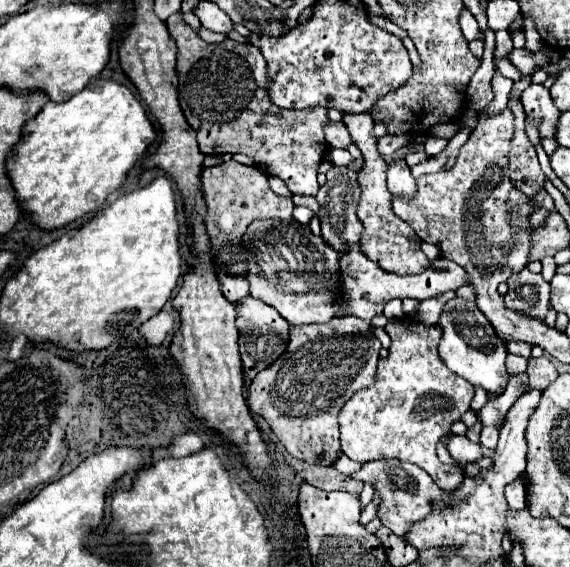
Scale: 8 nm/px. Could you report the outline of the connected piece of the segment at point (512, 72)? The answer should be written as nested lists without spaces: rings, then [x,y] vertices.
[[[496,50],[494,51],[494,60],[496,67],[500,70],[504,77],[509,78],[514,82],[523,78],[523,75],[507,58],[500,58],[498,54],[496,54]]]

